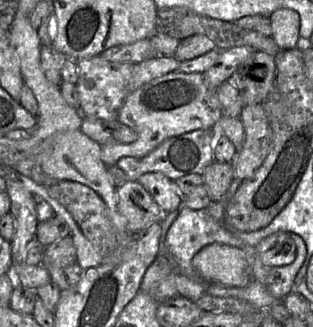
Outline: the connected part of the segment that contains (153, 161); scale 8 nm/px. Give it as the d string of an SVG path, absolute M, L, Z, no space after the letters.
M214 127L210 129L192 131L179 136L174 136L166 139L148 155L144 157L122 157L118 160L117 165L125 172L128 180L131 181L137 181L139 177L143 174L151 172L162 173L173 181L191 173L202 174L205 168L214 161L213 141L219 133L220 129L218 127Z

